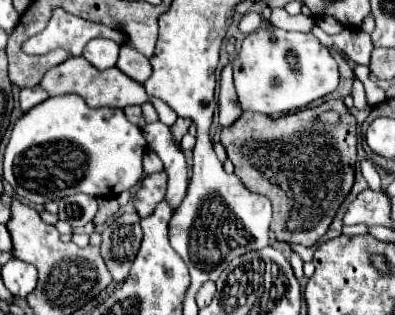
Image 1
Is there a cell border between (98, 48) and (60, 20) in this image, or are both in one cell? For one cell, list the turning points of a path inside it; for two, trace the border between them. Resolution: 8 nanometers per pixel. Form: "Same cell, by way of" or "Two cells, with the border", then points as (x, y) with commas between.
Two cells, with the border (82, 56), (85, 45), (93, 39), (112, 39), (120, 46)

